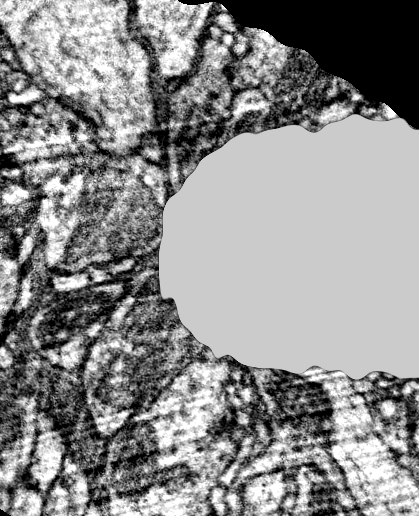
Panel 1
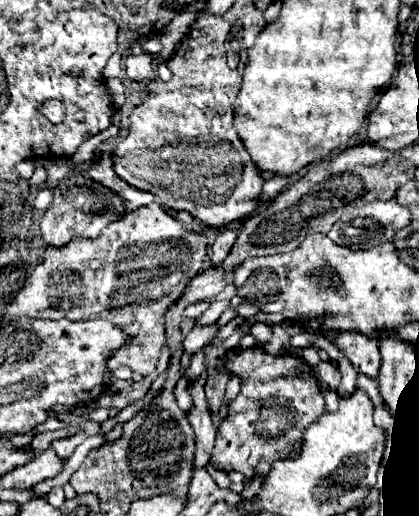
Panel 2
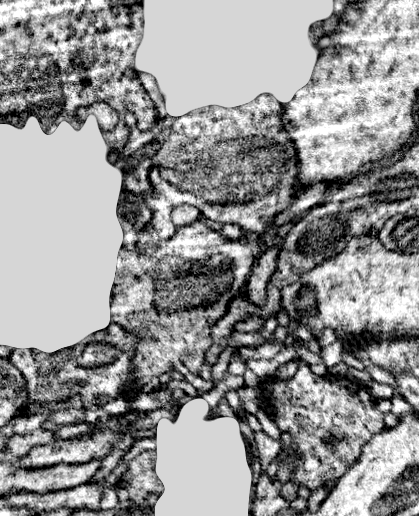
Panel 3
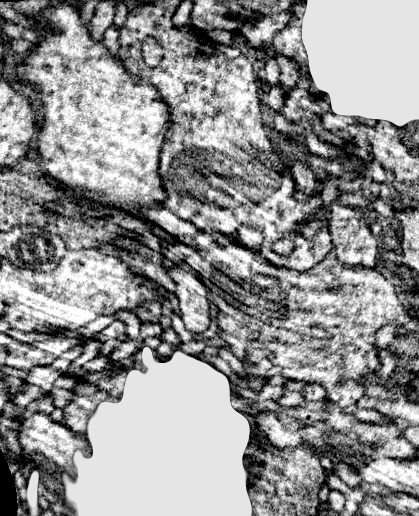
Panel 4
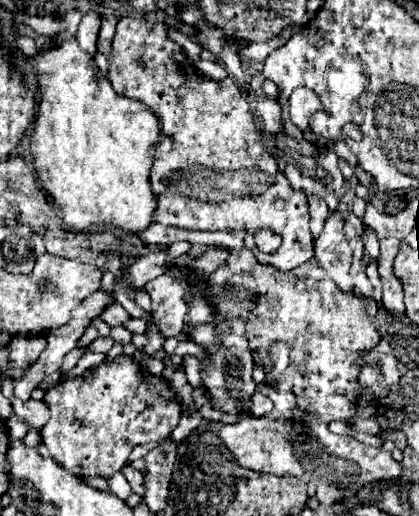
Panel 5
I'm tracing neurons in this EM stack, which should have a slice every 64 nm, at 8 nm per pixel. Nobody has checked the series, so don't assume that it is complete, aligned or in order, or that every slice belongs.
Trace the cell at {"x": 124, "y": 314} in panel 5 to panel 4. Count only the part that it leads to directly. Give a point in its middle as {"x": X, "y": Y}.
{"x": 148, "y": 313}

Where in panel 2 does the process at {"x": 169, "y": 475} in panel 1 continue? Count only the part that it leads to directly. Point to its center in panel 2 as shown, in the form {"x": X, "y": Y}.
{"x": 22, "y": 368}

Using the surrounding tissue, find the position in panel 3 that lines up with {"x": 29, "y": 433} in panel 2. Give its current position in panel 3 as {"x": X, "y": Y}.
{"x": 73, "y": 434}

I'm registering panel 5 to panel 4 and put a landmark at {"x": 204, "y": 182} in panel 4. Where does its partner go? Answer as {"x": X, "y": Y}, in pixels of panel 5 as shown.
{"x": 191, "y": 188}

